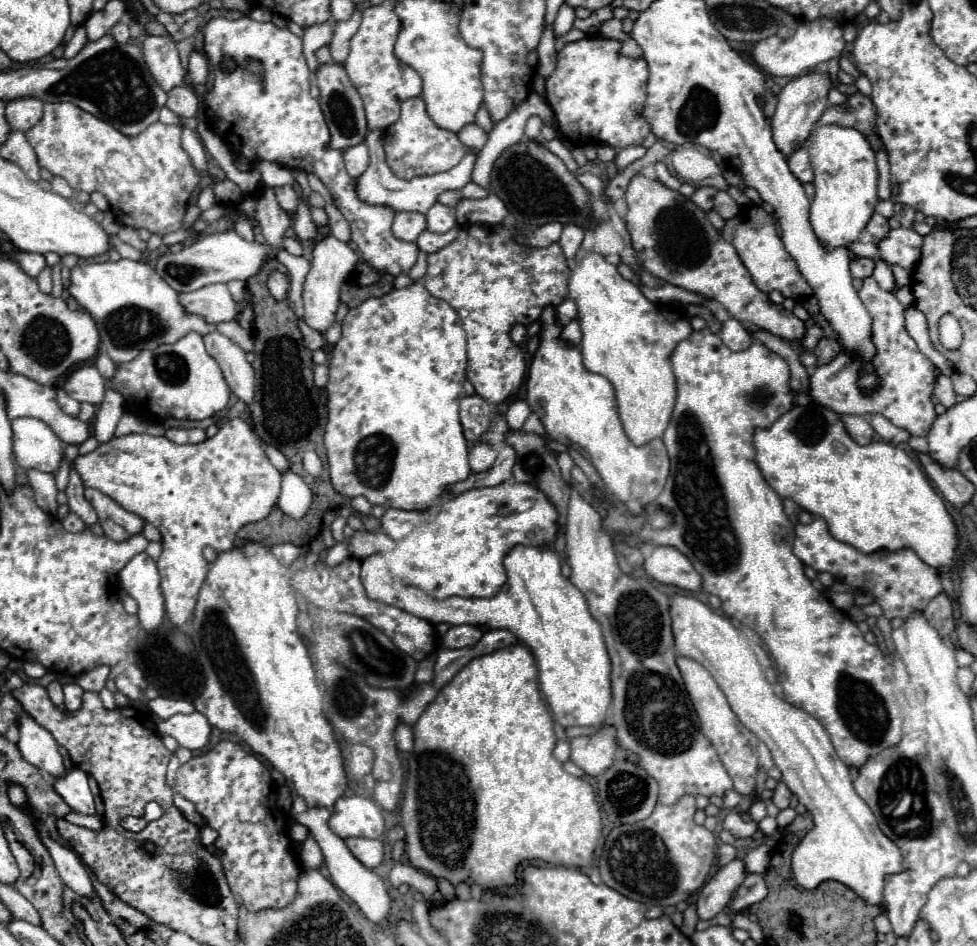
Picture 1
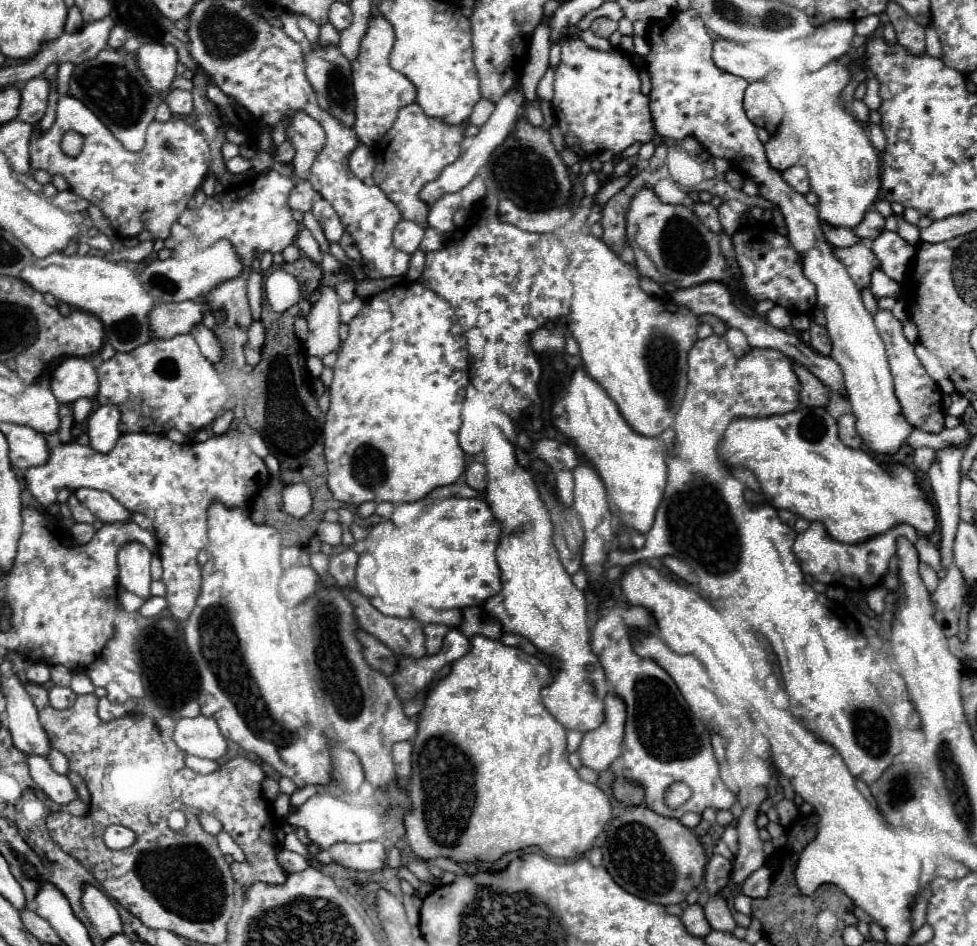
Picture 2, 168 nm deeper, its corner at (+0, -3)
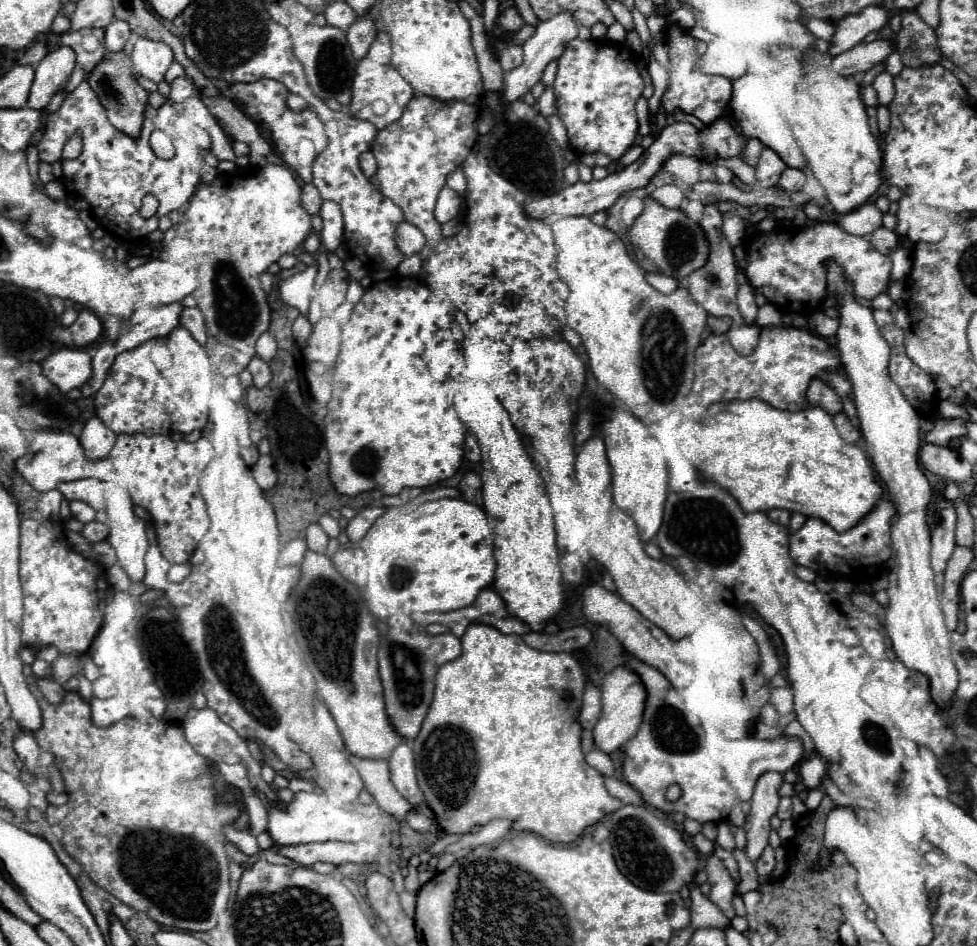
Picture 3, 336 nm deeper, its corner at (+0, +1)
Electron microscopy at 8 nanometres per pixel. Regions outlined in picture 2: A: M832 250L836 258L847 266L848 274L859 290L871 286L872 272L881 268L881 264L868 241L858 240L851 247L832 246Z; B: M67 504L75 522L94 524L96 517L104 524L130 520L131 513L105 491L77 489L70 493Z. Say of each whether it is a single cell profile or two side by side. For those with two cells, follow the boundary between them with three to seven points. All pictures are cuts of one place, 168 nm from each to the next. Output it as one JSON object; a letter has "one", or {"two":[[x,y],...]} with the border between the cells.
{"A":"one","B":{"two":[[74,492],[73,494],[96,516]]}}

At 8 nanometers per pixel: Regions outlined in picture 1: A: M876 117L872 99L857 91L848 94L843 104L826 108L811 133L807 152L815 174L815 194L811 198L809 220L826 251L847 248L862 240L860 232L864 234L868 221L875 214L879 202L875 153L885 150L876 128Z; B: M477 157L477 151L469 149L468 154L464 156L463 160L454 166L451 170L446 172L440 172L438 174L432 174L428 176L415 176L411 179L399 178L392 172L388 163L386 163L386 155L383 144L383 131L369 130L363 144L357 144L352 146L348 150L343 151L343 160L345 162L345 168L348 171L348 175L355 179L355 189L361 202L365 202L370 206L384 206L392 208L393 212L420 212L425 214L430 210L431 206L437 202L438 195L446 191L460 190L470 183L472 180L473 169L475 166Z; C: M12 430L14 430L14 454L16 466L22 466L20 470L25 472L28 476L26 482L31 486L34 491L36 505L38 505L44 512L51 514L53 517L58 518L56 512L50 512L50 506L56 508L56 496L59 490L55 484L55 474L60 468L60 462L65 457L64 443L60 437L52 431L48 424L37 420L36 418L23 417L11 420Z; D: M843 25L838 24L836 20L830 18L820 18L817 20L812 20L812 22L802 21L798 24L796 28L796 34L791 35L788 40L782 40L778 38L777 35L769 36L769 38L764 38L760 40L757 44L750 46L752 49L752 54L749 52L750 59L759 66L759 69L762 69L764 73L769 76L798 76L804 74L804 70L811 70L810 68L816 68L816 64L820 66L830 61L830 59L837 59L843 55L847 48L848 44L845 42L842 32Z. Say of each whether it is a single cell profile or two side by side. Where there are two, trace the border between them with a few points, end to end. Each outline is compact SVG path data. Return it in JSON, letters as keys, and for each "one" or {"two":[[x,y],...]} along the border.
{"A":{"two":[[817,123],[821,125],[833,123],[845,127],[854,127],[866,138],[874,153]]},"B":{"two":[[365,143],[368,152],[368,163],[365,170],[355,179]]},"C":{"two":[[25,472],[33,468],[53,475]]},"D":"one"}

